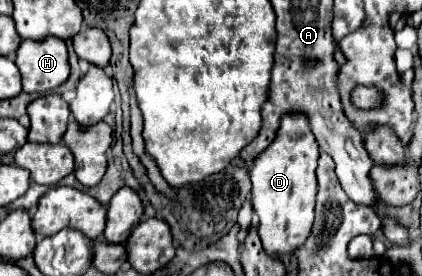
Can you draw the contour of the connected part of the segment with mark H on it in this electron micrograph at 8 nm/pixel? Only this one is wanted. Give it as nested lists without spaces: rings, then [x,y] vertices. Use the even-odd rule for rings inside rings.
[[[24,39],[16,51],[16,65],[20,67],[26,93],[52,91],[70,75],[68,51],[62,39],[44,39],[44,43]]]

